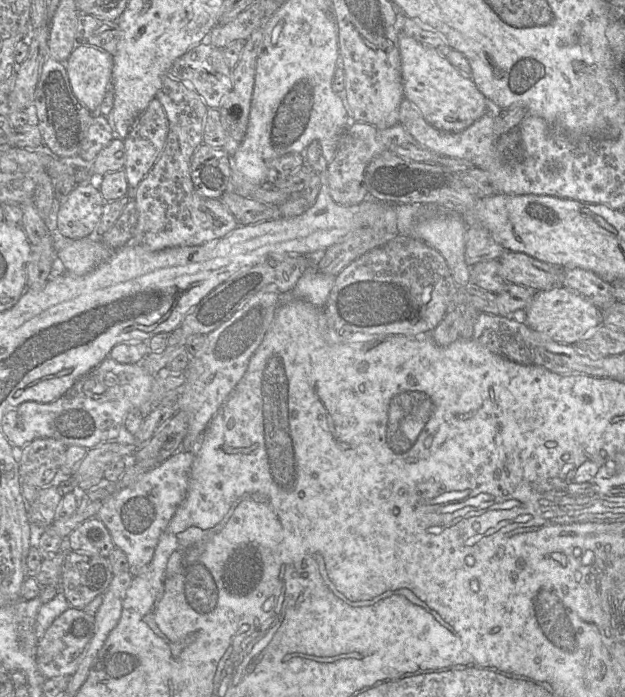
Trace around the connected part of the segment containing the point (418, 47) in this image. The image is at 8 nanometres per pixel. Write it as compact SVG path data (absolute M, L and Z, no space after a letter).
M401 21L398 40L404 98L419 110L430 125L444 132L459 132L472 125L489 111L487 99L478 90L472 78L463 75L445 56L438 53L434 48L418 42L401 31Z

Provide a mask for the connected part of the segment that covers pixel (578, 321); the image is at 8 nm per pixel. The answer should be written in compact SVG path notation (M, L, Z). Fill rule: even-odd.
M564 287L536 291L525 309L524 322L533 330L564 343L575 344L590 334L597 326L602 325L602 310L594 306L580 294Z

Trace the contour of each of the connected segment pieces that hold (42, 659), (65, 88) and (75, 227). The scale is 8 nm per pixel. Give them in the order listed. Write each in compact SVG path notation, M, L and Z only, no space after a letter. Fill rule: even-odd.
M69 607L59 615L46 630L37 644L37 665L46 679L58 676L72 676L94 635L95 615L83 609Z
M48 55L35 90L34 105L44 145L59 157L79 156L94 114L73 93L65 63Z
M90 183L78 184L59 204L57 230L72 240L95 236L104 204L98 189Z

